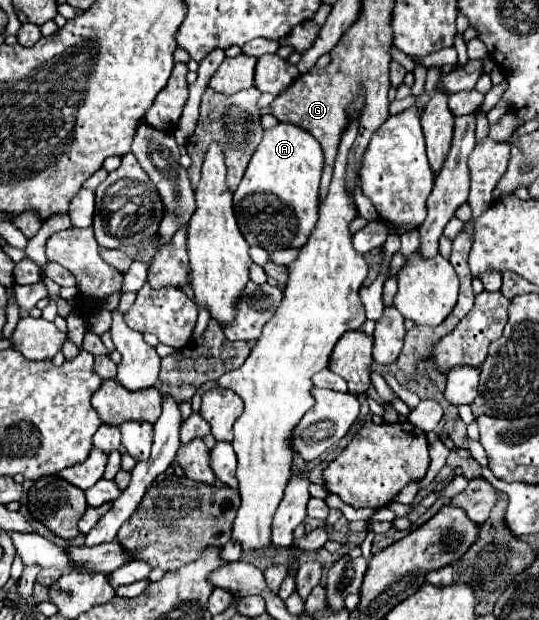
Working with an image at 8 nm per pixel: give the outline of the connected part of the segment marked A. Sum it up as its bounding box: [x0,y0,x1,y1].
[233,124,323,252]

